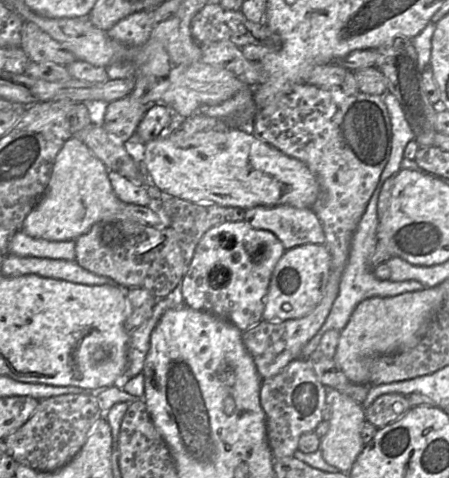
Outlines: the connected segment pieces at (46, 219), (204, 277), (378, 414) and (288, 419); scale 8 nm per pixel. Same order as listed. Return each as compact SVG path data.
M70 137L58 152L45 191L25 217L21 231L33 238L49 241L75 241L95 223L115 214L161 228L156 212L147 206L122 202L113 191L103 162L82 141Z
M244 220L225 222L205 232L180 283L183 305L211 313L244 332L259 323L274 268L286 248L270 231L253 228Z
M397 393L384 394L366 409L366 421L380 429L397 421L410 409L407 396Z
M305 358L292 361L279 374L262 381L260 404L266 415L267 440L274 459L294 456L300 437L315 431L322 421L327 391Z

